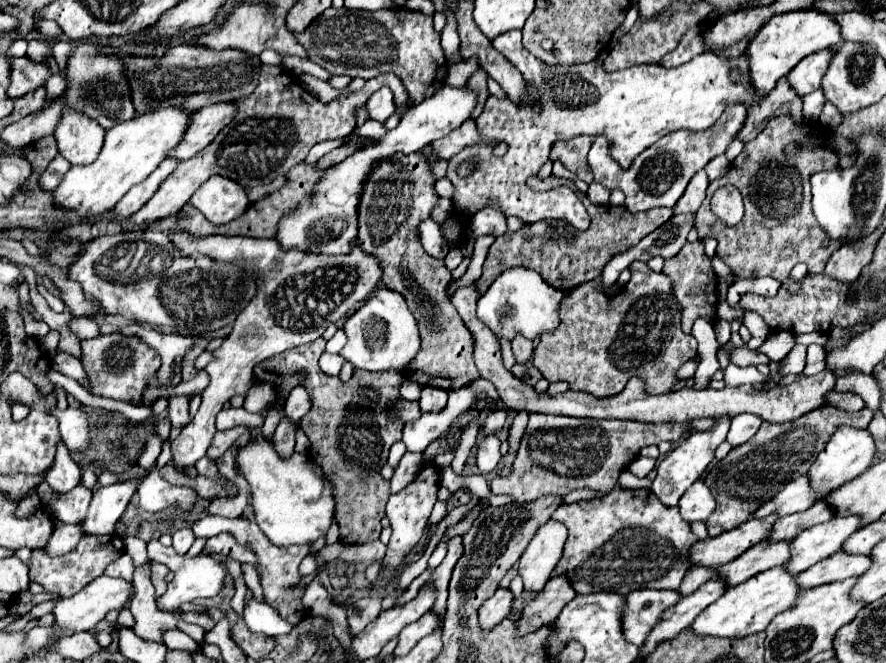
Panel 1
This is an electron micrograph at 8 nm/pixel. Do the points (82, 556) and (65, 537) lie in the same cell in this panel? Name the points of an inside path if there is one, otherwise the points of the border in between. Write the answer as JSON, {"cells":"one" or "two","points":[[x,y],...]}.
{"cells":"two","points":[[44,549],[45,553],[50,554],[50,556],[63,556],[76,549],[80,538],[85,533]]}

